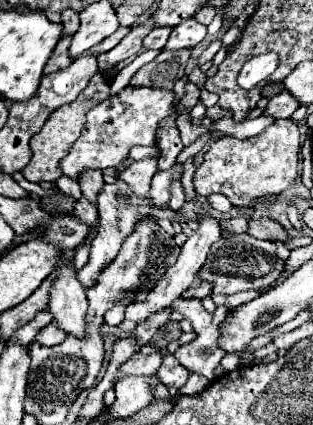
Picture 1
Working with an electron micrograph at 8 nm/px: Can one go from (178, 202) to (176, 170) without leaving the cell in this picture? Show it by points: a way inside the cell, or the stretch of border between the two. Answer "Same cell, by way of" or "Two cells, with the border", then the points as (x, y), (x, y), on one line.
Two cells, with the border (167, 208), (168, 202), (170, 201), (169, 189), (171, 188), (171, 183), (175, 179), (180, 180)

